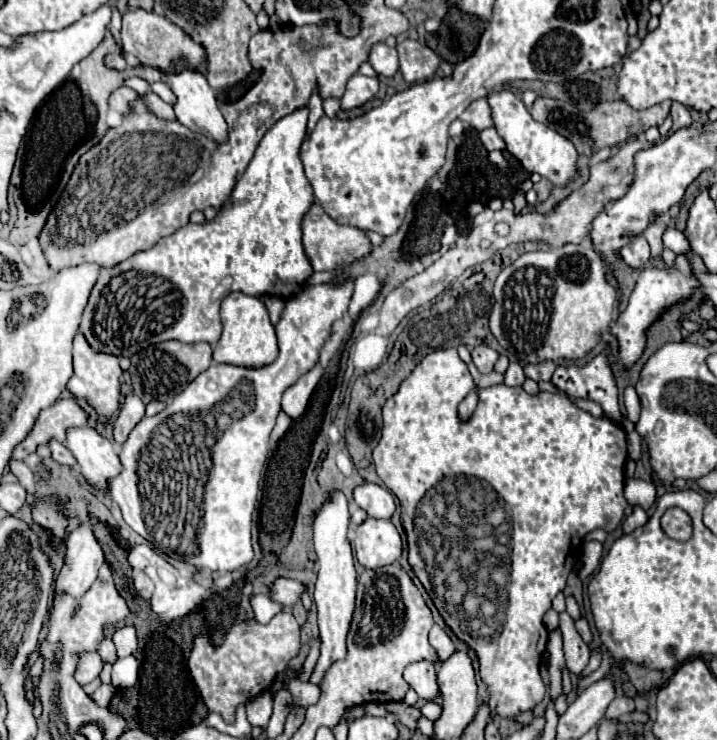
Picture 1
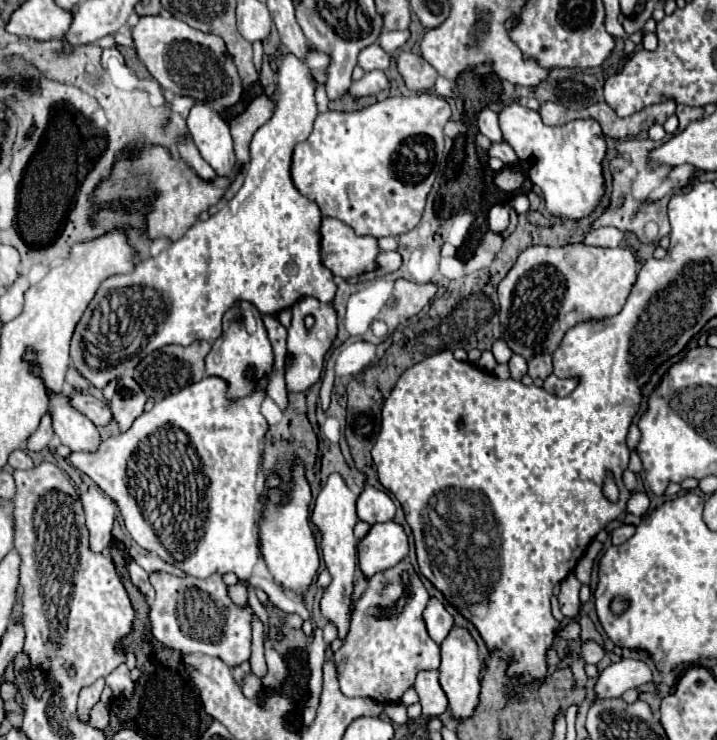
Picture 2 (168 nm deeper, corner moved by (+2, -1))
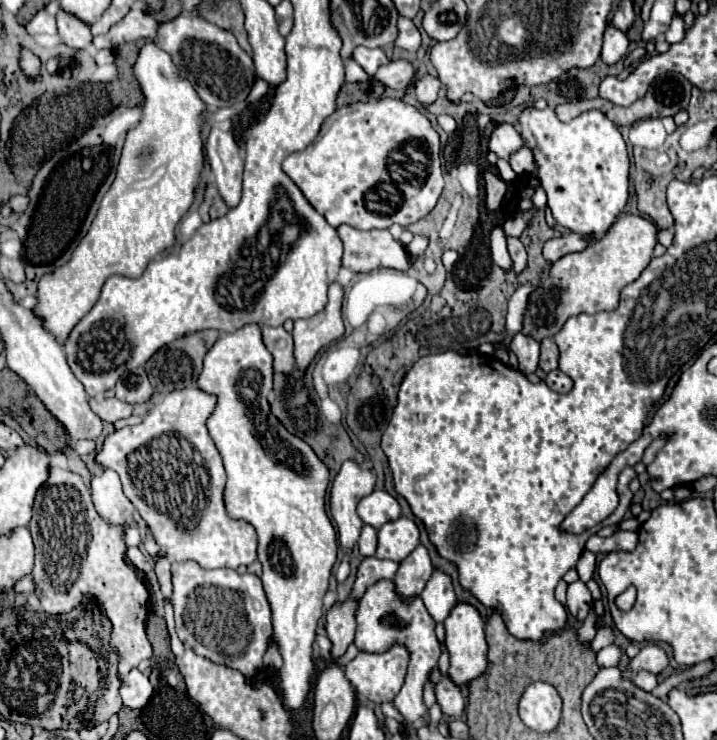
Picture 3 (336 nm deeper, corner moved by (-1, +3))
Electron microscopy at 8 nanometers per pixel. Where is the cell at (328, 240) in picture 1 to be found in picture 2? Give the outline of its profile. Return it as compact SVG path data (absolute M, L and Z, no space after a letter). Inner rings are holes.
M325 217L321 223L321 255L333 275L349 279L377 269L379 245L375 237L359 237L339 219Z

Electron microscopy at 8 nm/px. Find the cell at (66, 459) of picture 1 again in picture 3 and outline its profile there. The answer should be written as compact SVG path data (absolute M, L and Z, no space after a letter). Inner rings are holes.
M188 387L168 393L160 405L156 405L140 425L124 427L110 433L96 453L96 463L104 469L114 469L120 475L124 495L134 503L140 517L148 523L154 541L166 551L172 561L196 561L202 569L250 565L256 561L258 539L254 527L246 521L234 521L226 513L224 485L226 471L222 457L206 429L206 419L214 411L216 397L202 393L198 387Z

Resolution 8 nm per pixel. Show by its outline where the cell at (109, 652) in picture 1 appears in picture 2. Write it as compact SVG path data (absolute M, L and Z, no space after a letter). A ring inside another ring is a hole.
M127 665L117 667L109 677L107 677L107 687L113 691L115 697L125 697L131 699L135 693L135 681L129 675Z

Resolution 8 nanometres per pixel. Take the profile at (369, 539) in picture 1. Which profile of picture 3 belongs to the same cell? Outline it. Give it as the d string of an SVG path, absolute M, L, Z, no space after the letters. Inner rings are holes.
M398 517L398 521L390 521L378 529L376 557L398 563L416 549L418 537L420 533L416 523L406 517Z

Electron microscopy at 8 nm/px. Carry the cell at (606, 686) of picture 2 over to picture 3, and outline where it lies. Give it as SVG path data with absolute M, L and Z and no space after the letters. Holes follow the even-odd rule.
M646 645L640 649L640 653L636 657L630 659L628 667L622 671L622 677L634 679L634 673L638 673L638 669L646 669L648 673L658 675L664 671L666 665L668 665L666 653L658 645Z

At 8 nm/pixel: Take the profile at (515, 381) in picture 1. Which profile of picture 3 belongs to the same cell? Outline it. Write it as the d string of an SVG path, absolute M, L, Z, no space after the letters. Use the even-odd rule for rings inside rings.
M516 333L516 337L510 343L510 351L518 357L520 371L524 375L534 373L538 367L538 353L540 353L540 343L534 341L532 337L526 337L522 333Z

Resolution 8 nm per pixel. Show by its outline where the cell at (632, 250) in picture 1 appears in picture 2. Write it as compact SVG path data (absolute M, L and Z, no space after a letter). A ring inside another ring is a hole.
M599 227L599 229L585 233L583 243L585 245L597 245L597 247L611 247L611 245L619 245L623 241L623 237L625 235L615 227Z

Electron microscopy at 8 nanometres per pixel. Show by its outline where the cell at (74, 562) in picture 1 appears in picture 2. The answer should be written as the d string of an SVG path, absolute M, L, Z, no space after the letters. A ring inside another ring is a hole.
M91 485L81 495L81 501L83 501L87 529L91 537L91 549L103 551L113 537L117 503L109 495L105 495L97 485Z

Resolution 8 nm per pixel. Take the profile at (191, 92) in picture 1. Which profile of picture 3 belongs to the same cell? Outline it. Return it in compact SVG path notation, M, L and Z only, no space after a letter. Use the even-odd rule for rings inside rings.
M212 127L206 139L206 155L222 199L230 207L238 205L242 197L244 161L238 155L238 145L234 141L234 135L230 131L220 131L218 127Z

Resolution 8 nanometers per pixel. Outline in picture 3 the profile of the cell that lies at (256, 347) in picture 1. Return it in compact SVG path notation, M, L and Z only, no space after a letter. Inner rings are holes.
M258 323L244 325L234 333L222 333L212 349L204 357L204 369L198 377L198 387L206 393L214 393L218 397L218 405L206 427L210 431L212 441L216 443L224 467L228 473L228 483L224 491L224 501L228 515L234 519L244 519L254 525L258 533L258 559L262 563L262 585L264 593L272 607L272 623L274 623L274 641L282 653L284 665L280 669L280 683L284 703L290 709L300 709L308 691L310 691L310 675L314 671L312 663L312 643L316 635L316 623L322 615L322 597L328 589L328 579L332 565L336 561L336 531L326 515L326 489L328 489L328 469L316 457L312 447L288 433L280 421L270 415L270 405L266 395L272 389L272 353L266 349L262 341L262 329Z

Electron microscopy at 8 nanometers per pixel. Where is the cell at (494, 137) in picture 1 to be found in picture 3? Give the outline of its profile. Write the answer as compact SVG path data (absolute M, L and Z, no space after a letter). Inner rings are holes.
M528 147L518 149L518 153L512 153L508 163L514 169L514 173L518 173L518 175L534 171L534 159L532 159L532 151Z

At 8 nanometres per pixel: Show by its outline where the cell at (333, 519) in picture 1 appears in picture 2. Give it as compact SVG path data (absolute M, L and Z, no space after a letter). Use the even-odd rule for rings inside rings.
M333 473L333 475L329 475L327 485L321 489L319 497L315 499L315 509L311 515L311 521L321 529L323 559L333 577L331 585L325 589L325 595L321 599L321 613L331 623L337 625L341 639L347 635L347 629L349 629L349 609L351 609L349 597L353 591L353 573L357 567L357 539L353 535L353 527L357 523L355 501L357 501L357 495L345 485L343 477L339 473Z

